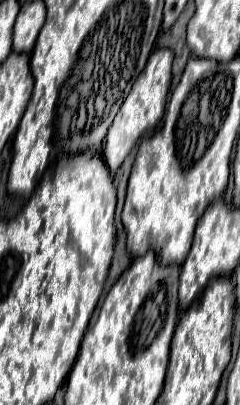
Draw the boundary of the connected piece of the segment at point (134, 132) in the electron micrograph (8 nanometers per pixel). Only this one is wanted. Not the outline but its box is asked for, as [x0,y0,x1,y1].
[104,48,174,174]

